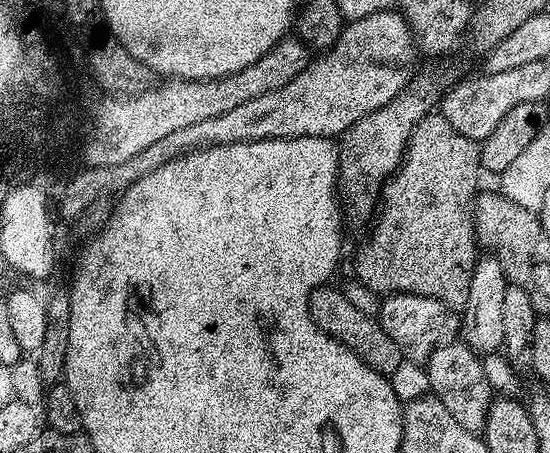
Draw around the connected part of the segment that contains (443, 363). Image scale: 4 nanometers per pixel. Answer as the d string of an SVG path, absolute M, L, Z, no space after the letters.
M452 341L440 345L427 358L425 368L428 373L430 394L449 409L452 417L457 417L461 429L479 433L487 426L487 410L493 398L489 382L485 379L482 358L462 341Z

